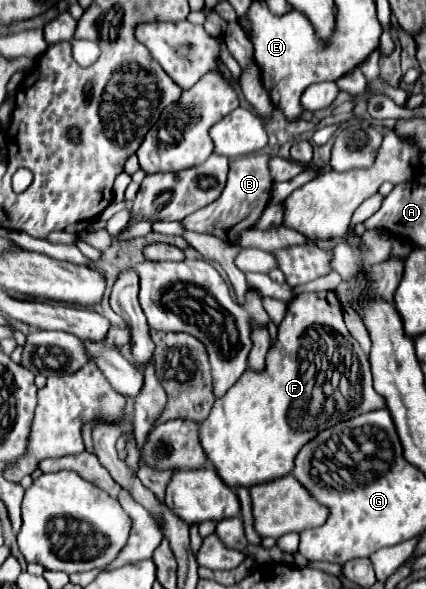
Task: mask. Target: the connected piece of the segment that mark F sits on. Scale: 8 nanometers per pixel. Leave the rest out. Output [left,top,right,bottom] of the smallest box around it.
[200,294,384,488]

